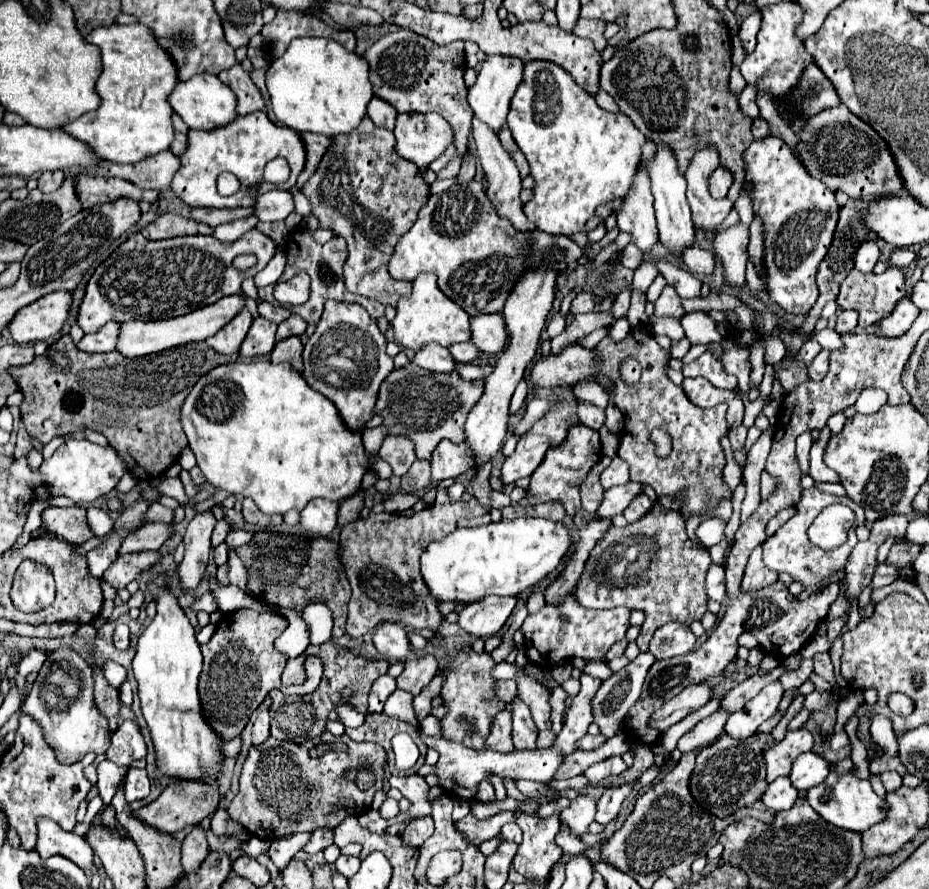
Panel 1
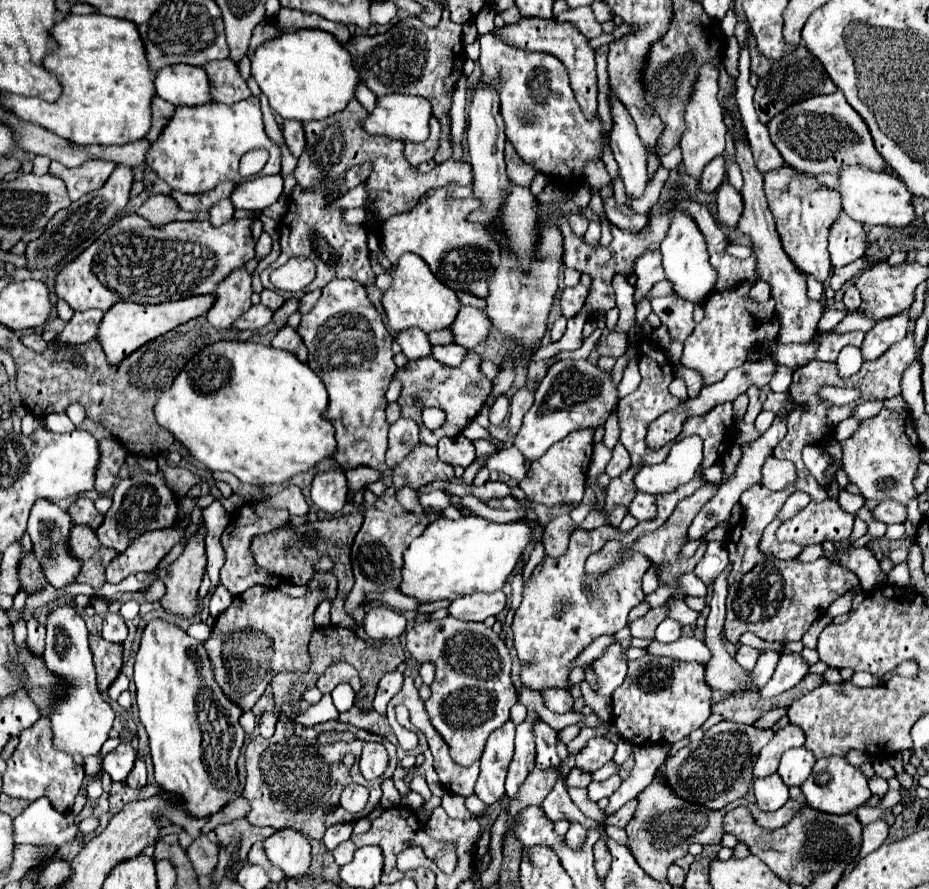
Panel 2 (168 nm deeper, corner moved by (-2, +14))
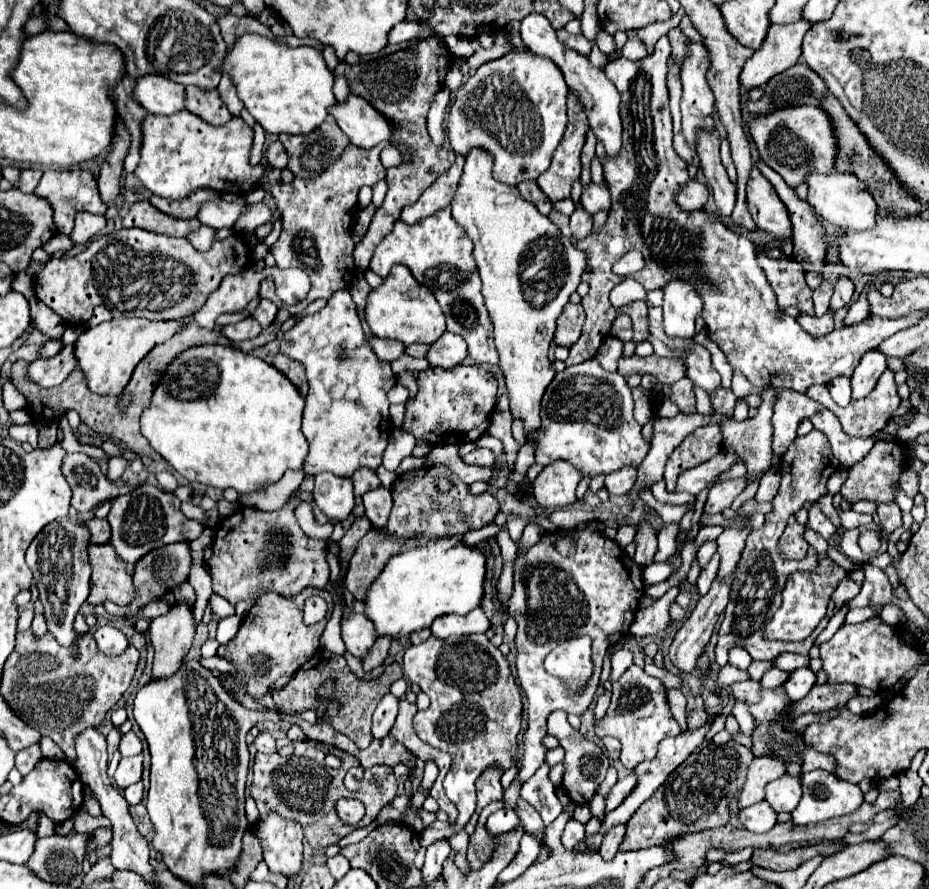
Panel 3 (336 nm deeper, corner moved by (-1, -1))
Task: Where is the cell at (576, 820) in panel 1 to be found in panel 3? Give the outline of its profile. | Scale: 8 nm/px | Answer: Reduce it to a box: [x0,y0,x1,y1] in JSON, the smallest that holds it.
[606,771,636,813]

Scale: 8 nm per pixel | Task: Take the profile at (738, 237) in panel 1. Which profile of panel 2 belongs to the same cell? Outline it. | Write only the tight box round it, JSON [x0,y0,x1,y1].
[717,184,743,230]

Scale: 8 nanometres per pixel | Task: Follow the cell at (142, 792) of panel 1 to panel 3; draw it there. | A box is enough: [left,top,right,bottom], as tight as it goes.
[124,783,142,805]

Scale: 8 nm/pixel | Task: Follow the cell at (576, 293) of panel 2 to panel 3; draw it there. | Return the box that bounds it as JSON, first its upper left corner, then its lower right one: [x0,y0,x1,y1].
[554,303,584,347]

